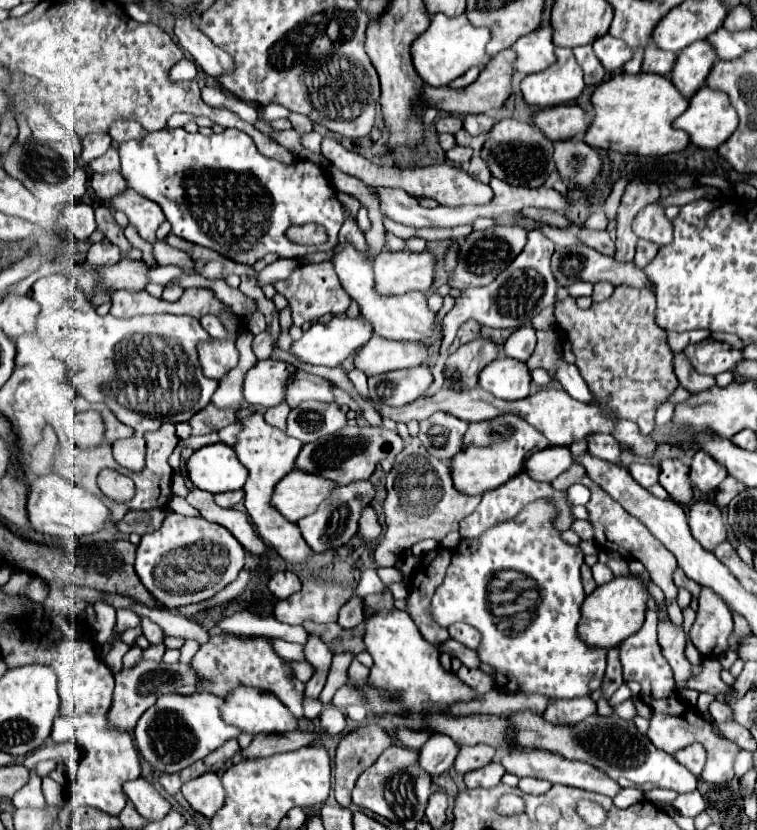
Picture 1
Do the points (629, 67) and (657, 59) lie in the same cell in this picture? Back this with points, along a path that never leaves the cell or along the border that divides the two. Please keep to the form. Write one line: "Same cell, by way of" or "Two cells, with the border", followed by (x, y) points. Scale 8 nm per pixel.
Two cells, with the border (642, 72), (642, 62), (644, 61), (644, 52), (646, 49), (646, 45)

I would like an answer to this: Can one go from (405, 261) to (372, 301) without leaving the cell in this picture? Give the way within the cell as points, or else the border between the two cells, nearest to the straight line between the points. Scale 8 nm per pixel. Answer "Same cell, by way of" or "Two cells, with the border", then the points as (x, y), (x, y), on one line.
Two cells, with the border (371, 261), (372, 270), (374, 273), (375, 287), (378, 291), (378, 294), (384, 296), (397, 296), (407, 294), (408, 292), (418, 291), (427, 295)

